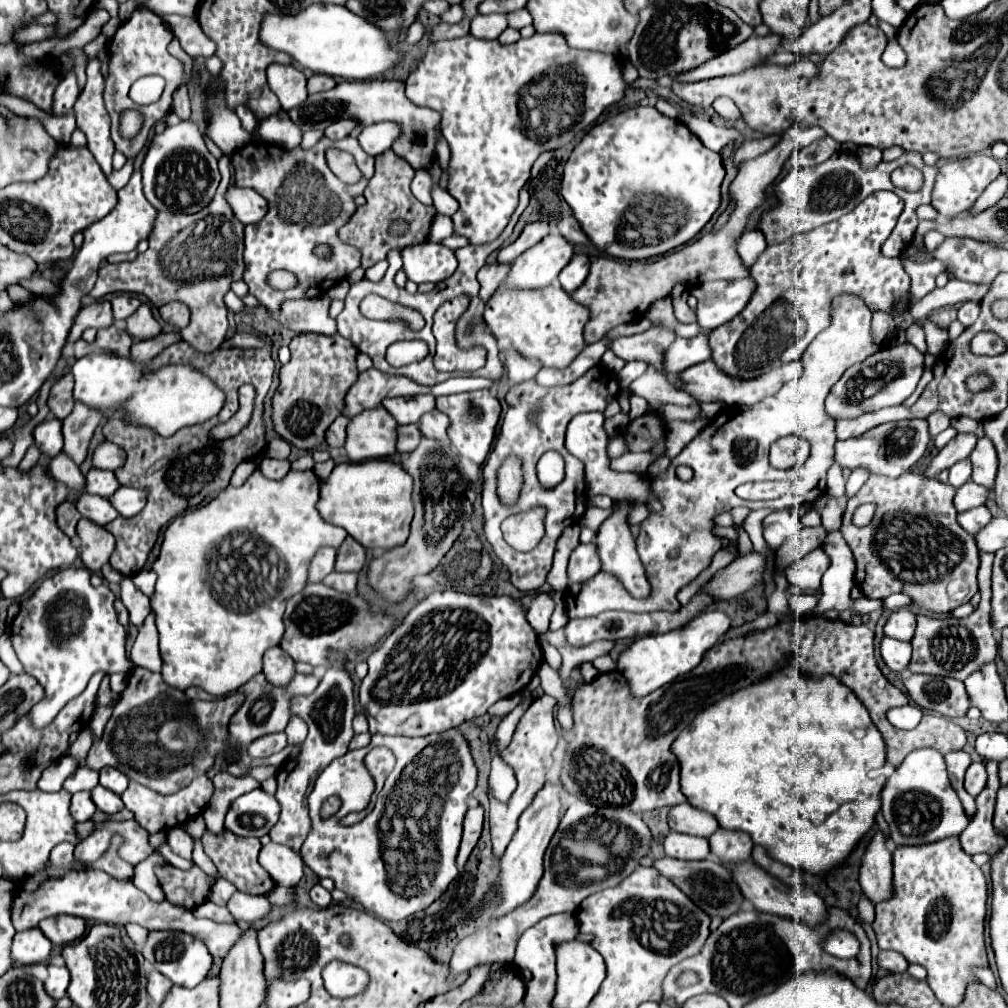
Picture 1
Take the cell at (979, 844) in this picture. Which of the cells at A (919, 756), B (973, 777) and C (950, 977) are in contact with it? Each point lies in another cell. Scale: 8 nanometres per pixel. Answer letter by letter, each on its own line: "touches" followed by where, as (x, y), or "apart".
A: touches (965, 826)
B: touches (986, 779)
C: touches (963, 848)

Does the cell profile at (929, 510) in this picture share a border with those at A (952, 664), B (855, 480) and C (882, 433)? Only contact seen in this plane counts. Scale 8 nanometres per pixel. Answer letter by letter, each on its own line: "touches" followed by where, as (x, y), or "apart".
A: touches (932, 614)
B: touches (858, 489)
C: touches (890, 477)

